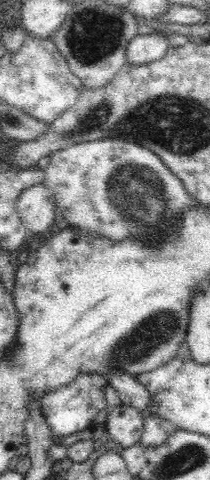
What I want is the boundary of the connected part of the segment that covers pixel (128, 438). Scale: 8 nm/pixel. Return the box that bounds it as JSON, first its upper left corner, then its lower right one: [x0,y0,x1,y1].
[105,404,143,447]

